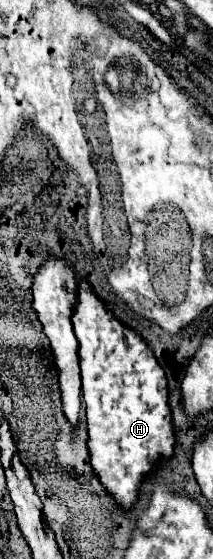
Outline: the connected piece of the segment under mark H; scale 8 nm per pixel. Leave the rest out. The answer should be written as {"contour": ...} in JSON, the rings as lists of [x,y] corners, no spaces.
{"contour":[[[84,278],[76,288],[72,322],[80,342],[78,354],[88,416],[90,462],[102,486],[120,506],[130,508],[138,498],[142,480],[154,470],[156,460],[160,456],[170,458],[174,452],[176,436],[168,404],[166,372],[144,338],[122,324]]]}

